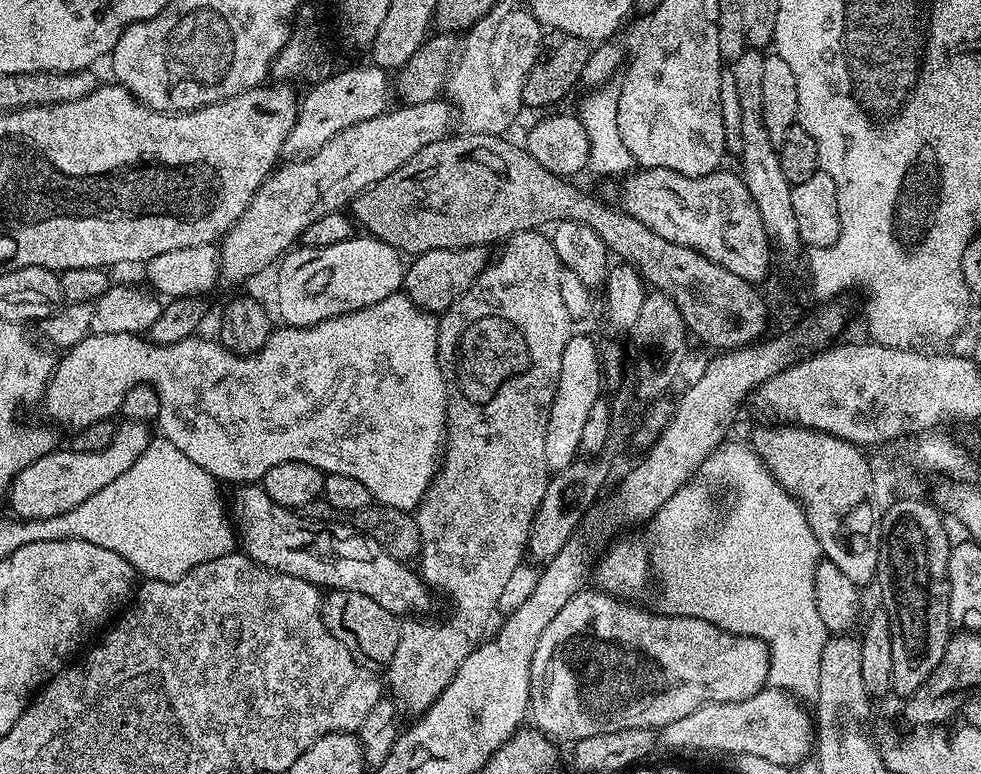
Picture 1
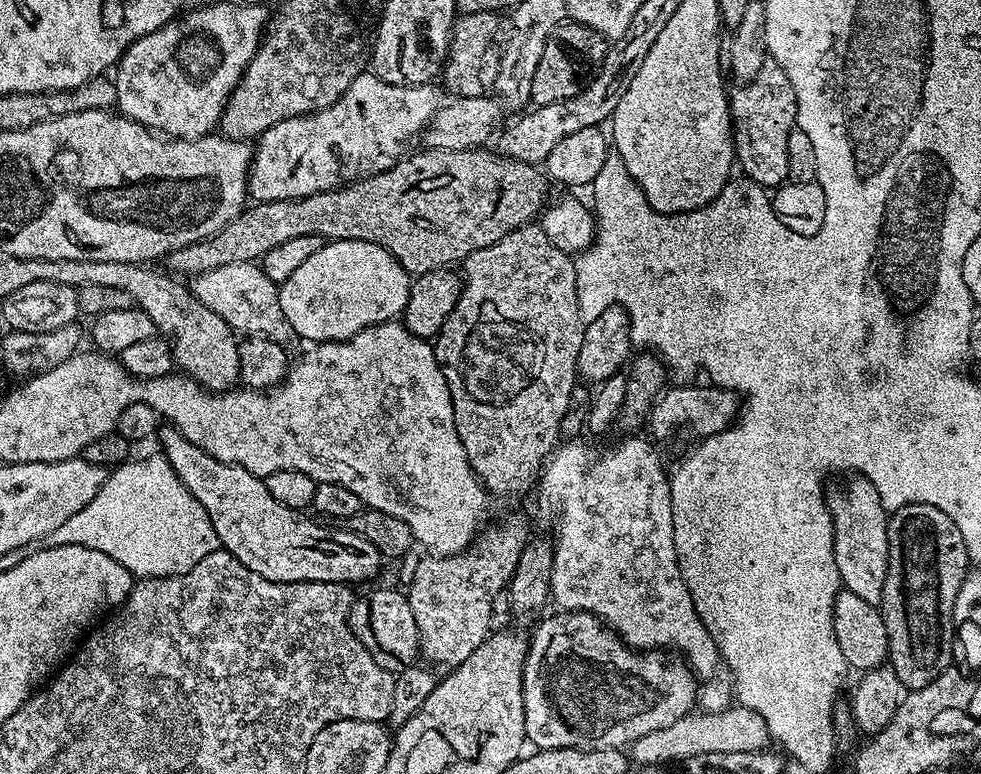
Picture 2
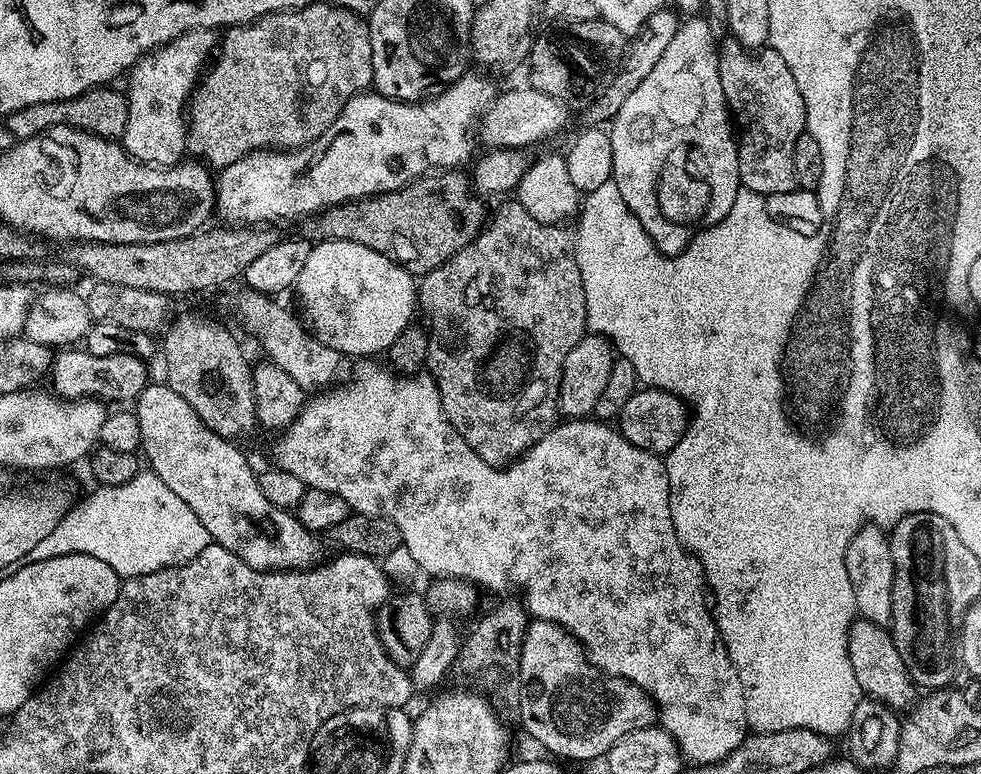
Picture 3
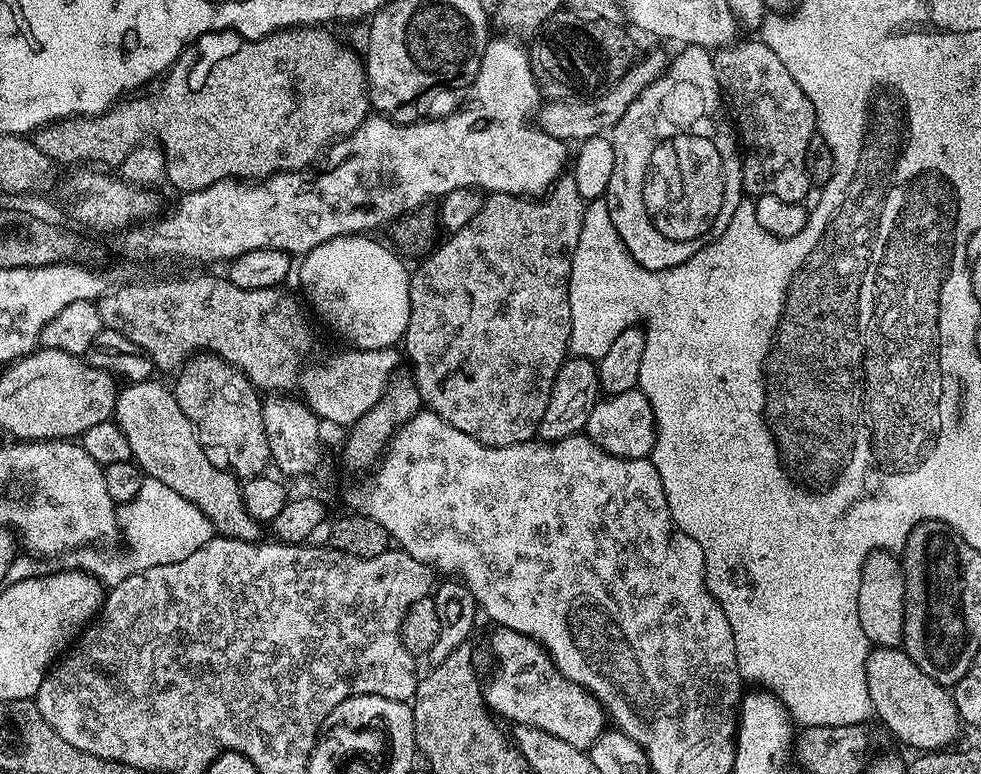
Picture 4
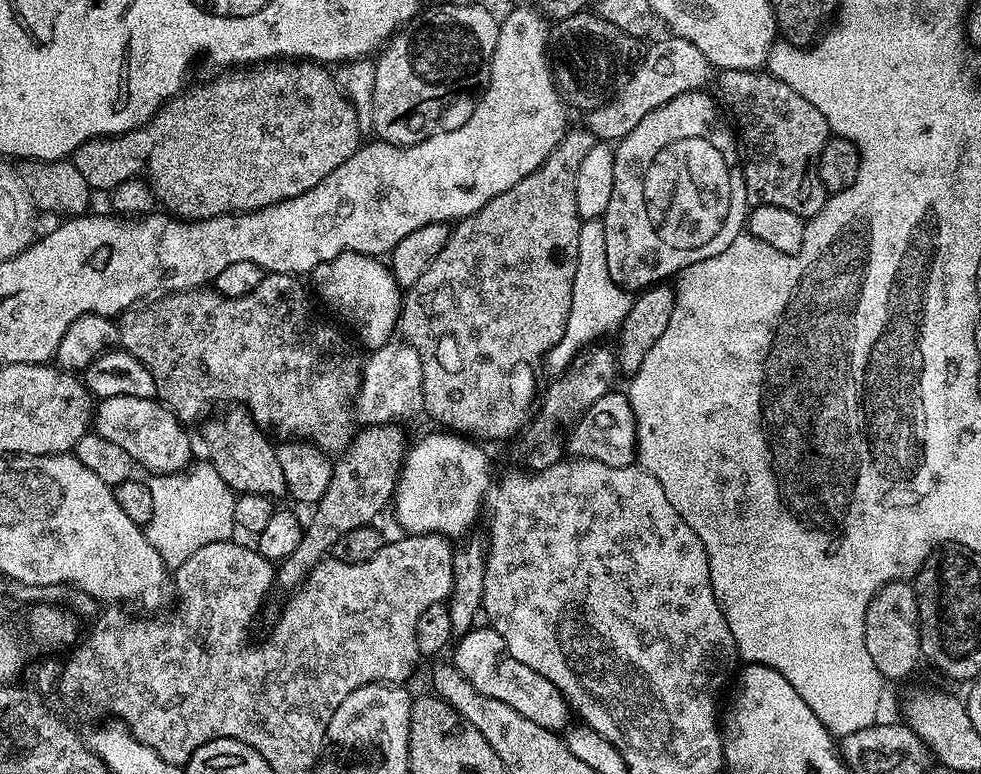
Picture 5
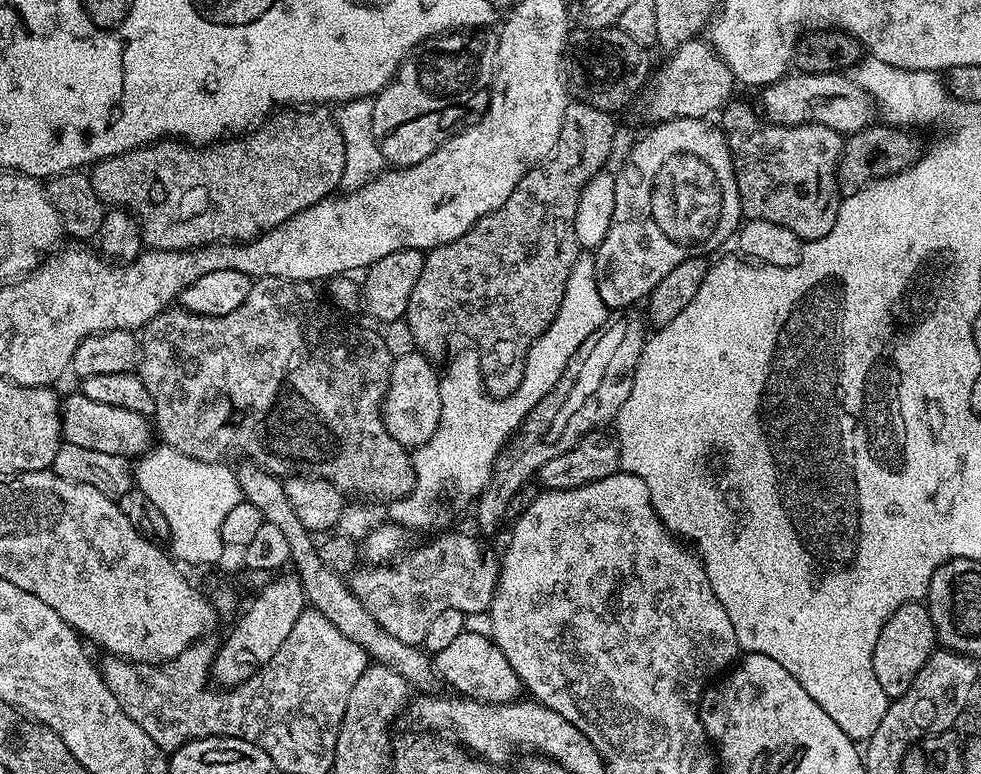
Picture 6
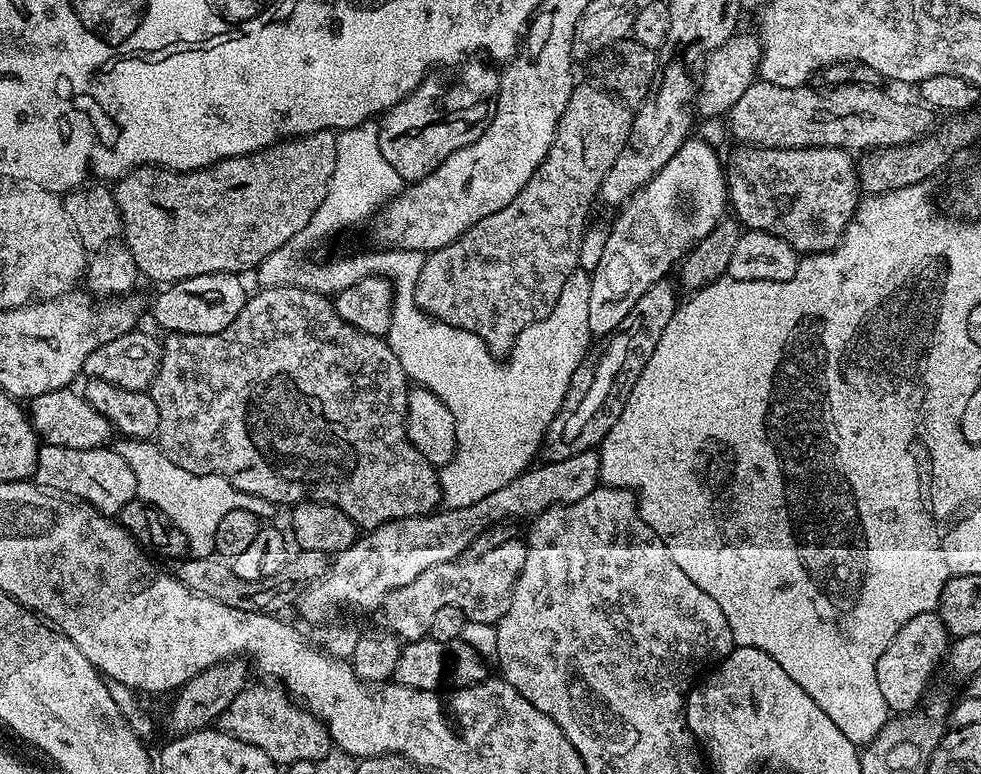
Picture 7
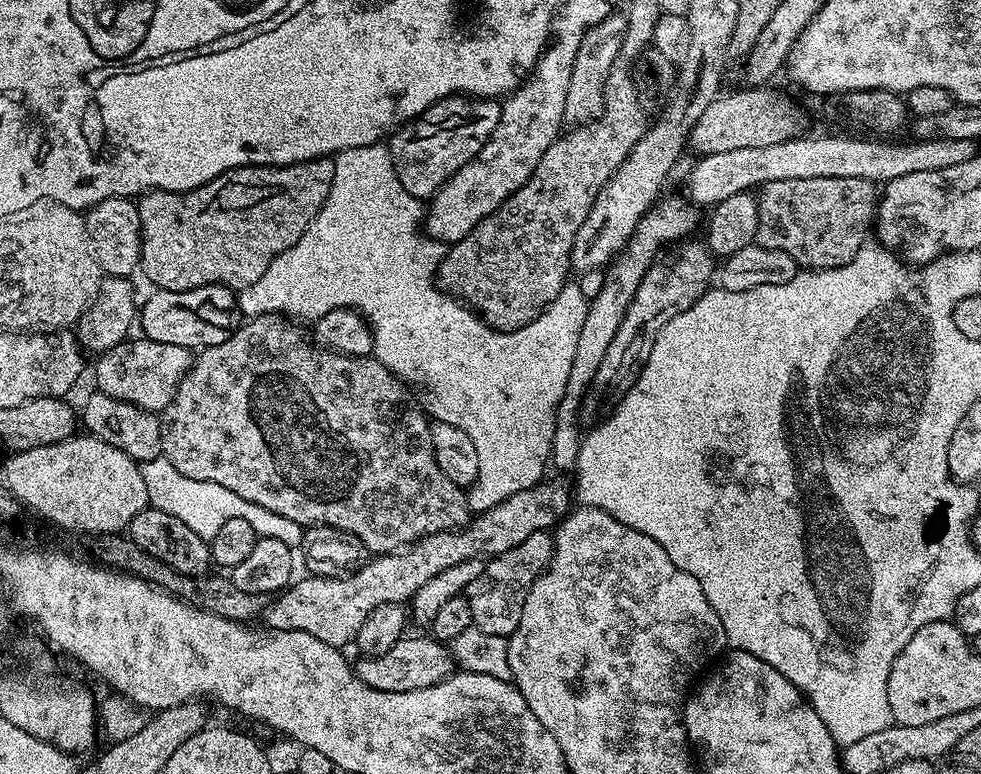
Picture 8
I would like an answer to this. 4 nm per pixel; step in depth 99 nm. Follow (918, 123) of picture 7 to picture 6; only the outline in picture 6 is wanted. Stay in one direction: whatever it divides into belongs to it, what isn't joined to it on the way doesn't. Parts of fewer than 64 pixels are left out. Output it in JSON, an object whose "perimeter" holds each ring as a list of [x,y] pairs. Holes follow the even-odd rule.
{"perimeter":[[[797,71],[796,76],[785,74],[781,80],[767,85],[763,89],[764,108],[762,112],[771,123],[774,124],[821,124],[828,126],[830,130],[841,134],[861,132],[864,128],[877,119],[878,109],[872,103],[872,99],[866,94],[866,90],[860,87],[859,83],[851,75],[839,72],[802,72]]]}

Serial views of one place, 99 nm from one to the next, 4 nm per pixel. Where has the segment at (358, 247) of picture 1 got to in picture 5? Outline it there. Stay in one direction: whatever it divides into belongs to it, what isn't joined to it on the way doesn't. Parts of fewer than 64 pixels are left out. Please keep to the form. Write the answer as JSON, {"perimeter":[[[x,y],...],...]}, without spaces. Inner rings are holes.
{"perimeter":[[[344,252],[313,270],[310,280],[314,292],[316,287],[315,295],[320,295],[352,327],[351,335],[357,341],[360,339],[368,350],[378,349],[393,339],[400,323],[402,289],[393,278],[391,267],[383,259]]]}

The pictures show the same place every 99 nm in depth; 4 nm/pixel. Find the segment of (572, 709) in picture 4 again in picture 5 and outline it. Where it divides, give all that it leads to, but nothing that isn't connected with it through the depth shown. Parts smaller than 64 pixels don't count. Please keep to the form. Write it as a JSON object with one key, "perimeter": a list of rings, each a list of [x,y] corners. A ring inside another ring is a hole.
{"perimeter":[[[473,626],[455,641],[456,653],[450,656],[451,663],[466,677],[470,686],[474,686],[474,690],[490,698],[498,698],[498,702],[506,702],[506,706],[514,706],[522,718],[530,718],[530,722],[538,722],[538,726],[546,730],[563,733],[570,724],[570,709],[554,682],[542,678],[542,674],[530,670],[530,666],[505,654],[502,638],[492,627],[480,627]]]}

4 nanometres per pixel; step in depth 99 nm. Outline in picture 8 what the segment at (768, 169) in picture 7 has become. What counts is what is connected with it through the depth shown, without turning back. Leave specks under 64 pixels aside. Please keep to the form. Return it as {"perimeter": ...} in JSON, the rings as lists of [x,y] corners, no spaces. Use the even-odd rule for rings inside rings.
{"perimeter":[[[794,178],[763,185],[756,196],[756,205],[758,230],[755,243],[790,254],[796,265],[804,270],[841,268],[858,254],[869,237],[868,228],[870,232],[878,207],[878,188],[862,178]]]}

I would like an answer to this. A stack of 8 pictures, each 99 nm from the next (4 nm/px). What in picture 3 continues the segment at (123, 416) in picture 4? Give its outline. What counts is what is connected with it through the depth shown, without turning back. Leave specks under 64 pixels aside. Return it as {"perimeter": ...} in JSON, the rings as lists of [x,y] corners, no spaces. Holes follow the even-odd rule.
{"perimeter":[[[150,382],[134,402],[134,411],[138,426],[142,429],[140,446],[147,467],[162,478],[162,482],[166,482],[166,486],[170,486],[170,490],[174,490],[174,494],[178,494],[178,498],[182,498],[182,502],[194,510],[194,514],[198,514],[198,522],[206,526],[209,537],[215,543],[238,554],[246,566],[257,568],[260,572],[296,570],[315,565],[321,559],[317,533],[306,530],[306,526],[302,526],[302,522],[289,509],[266,502],[257,469],[248,465],[243,450],[236,448],[240,446],[231,440],[224,440],[206,427],[202,418],[190,410],[190,402],[186,402],[186,398],[174,394],[167,383]]]}

